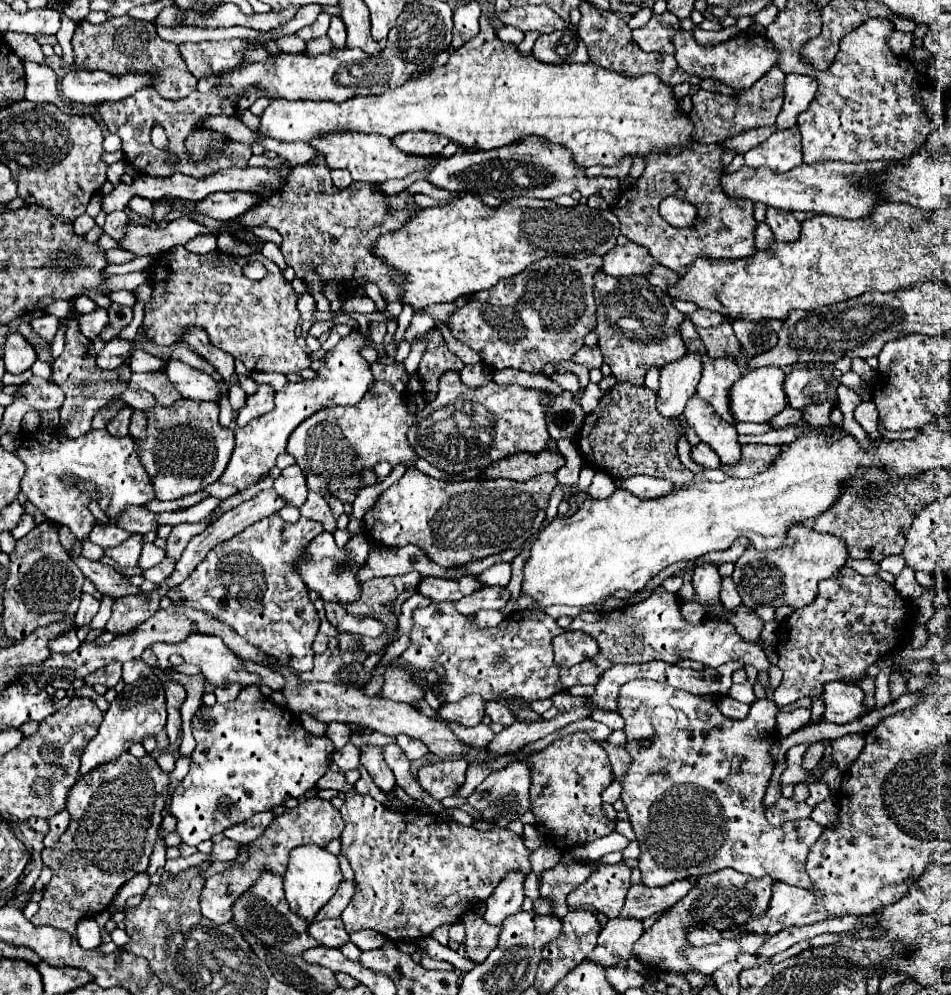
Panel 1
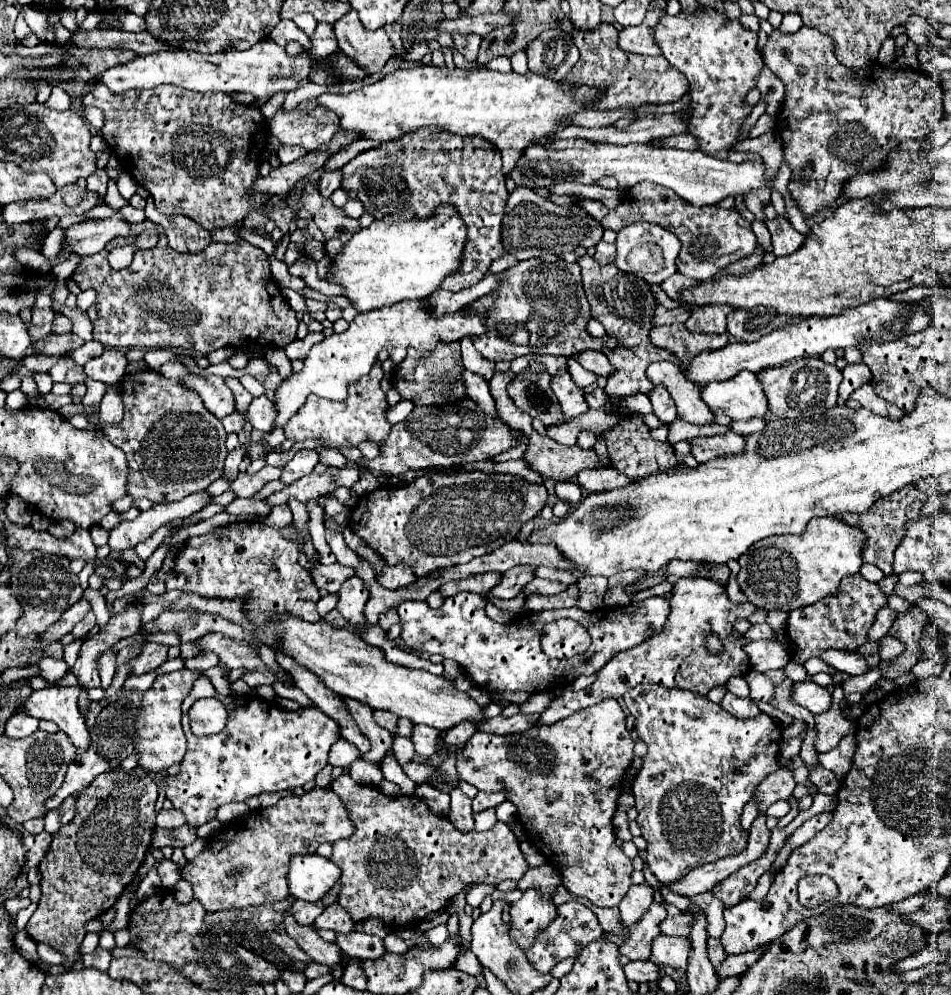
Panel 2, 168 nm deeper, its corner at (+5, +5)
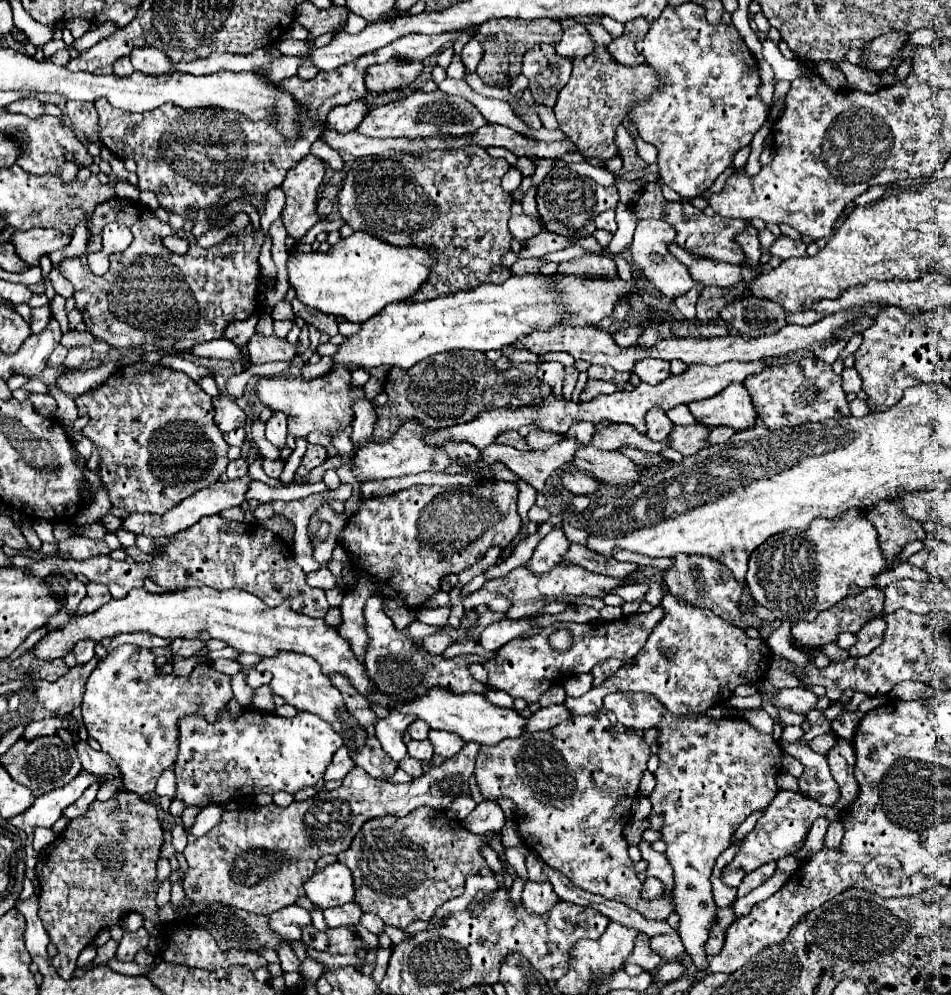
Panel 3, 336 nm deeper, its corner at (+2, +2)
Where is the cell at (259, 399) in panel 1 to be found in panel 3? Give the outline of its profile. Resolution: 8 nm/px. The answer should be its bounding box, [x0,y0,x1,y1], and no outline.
[266,412,286,448]

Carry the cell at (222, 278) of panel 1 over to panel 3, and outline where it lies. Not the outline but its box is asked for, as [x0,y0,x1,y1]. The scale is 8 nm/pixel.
[60,198,264,350]

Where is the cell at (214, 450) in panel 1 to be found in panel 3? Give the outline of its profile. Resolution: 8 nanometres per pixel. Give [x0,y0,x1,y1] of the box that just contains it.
[76,362,230,514]

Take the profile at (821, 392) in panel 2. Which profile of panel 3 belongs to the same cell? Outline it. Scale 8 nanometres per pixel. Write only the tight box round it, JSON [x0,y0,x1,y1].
[744,356,850,428]

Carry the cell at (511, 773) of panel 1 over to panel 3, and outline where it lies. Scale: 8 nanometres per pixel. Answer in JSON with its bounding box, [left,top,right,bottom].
[464,802,504,834]

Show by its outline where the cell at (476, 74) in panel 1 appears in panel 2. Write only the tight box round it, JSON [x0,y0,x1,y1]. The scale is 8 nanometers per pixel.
[319,65,599,177]

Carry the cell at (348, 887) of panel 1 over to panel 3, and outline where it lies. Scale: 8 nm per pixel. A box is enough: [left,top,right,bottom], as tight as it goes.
[270,904,312,942]

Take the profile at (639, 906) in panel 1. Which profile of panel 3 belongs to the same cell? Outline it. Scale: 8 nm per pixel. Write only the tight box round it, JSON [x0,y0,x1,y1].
[722,790,838,886]

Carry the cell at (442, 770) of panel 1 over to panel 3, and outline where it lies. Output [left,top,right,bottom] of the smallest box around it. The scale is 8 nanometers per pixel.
[400,756,424,778]

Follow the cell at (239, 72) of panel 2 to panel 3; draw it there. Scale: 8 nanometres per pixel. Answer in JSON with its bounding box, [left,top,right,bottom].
[130,48,174,76]

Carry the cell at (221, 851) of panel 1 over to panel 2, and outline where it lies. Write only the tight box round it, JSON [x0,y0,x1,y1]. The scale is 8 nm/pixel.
[157,859,182,888]

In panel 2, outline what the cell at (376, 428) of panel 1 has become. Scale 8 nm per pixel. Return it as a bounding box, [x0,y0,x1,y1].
[285,363,391,449]

